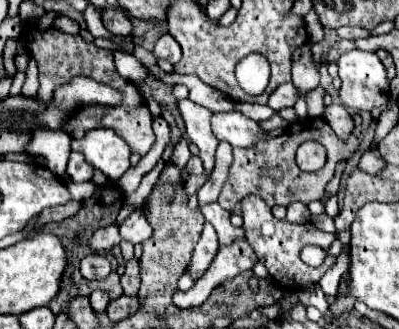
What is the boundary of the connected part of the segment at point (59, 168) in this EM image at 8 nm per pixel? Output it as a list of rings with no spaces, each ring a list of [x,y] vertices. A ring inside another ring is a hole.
[[[37,129],[35,137],[31,139],[31,143],[25,147],[25,155],[29,157],[45,157],[47,159],[47,167],[55,173],[55,175],[63,175],[67,161],[69,161],[69,153],[71,153],[71,135],[69,133],[47,133],[47,129]]]

